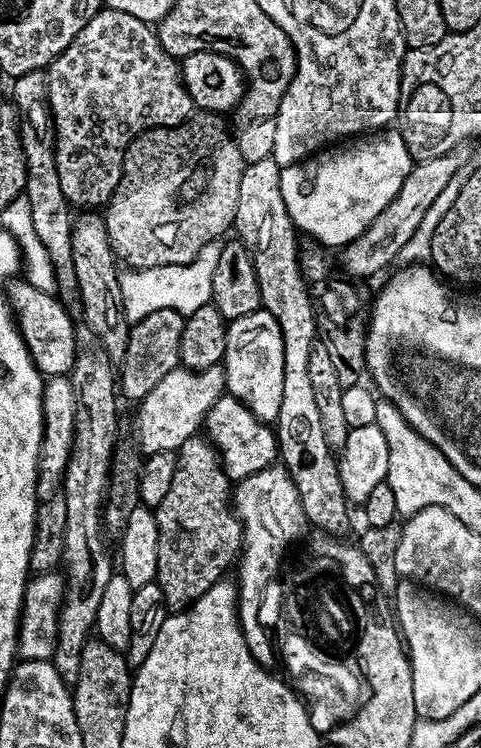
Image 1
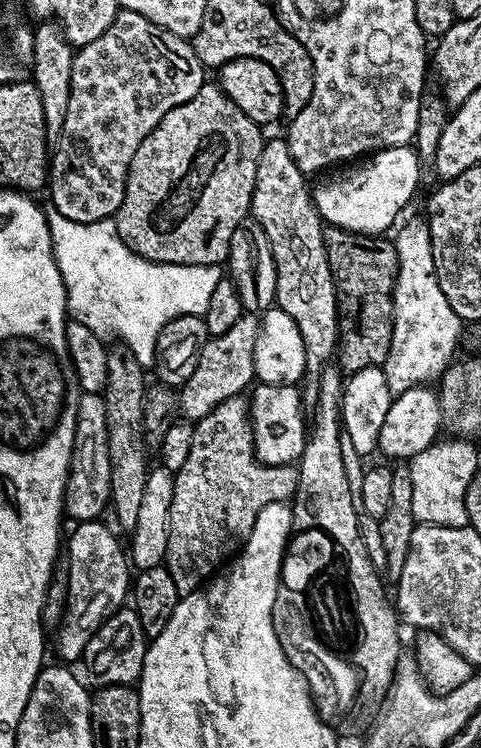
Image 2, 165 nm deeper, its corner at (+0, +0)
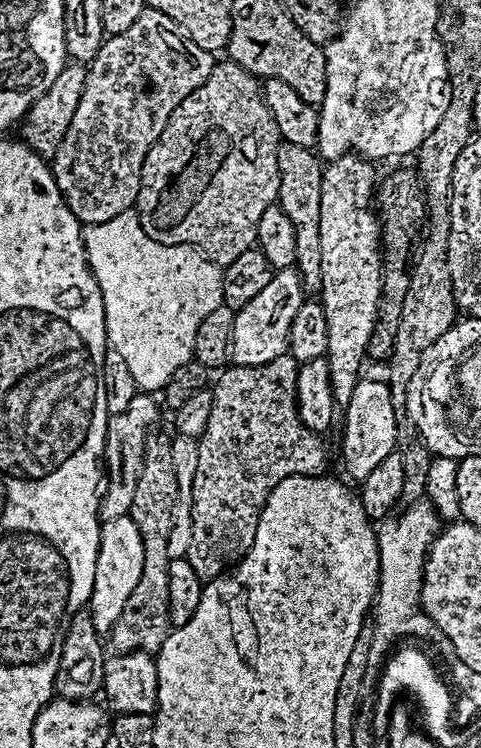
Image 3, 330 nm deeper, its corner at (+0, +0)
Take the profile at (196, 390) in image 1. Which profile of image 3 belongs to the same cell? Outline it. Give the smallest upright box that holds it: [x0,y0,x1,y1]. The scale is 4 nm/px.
[230,267,306,366]

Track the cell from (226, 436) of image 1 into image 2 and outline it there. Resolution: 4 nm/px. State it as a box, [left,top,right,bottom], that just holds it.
[250,383,310,466]

